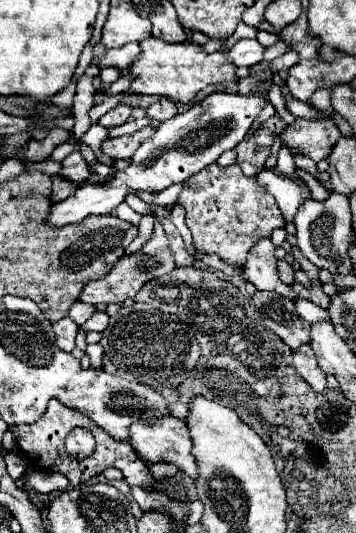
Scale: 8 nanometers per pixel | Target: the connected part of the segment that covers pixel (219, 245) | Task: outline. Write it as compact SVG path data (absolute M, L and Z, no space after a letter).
M209 164L205 170L183 182L179 202L187 212L187 226L193 234L195 248L203 254L217 254L223 262L243 266L253 242L261 236L271 236L275 228L285 226L285 218L275 204L275 198L257 186L255 178L241 174L237 164Z

